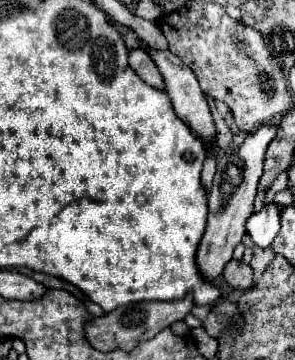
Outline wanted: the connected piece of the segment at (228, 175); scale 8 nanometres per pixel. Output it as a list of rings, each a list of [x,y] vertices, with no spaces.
[[[261,126],[255,134],[247,136],[243,146],[237,152],[231,152],[223,156],[223,160],[217,162],[217,172],[211,184],[209,192],[209,218],[207,228],[201,238],[199,250],[197,250],[197,264],[199,270],[207,280],[215,280],[225,264],[231,260],[231,254],[235,246],[241,242],[241,238],[247,234],[245,222],[253,214],[253,202],[257,196],[257,184],[263,172],[263,156],[267,150],[267,144],[275,136],[275,126]]]

